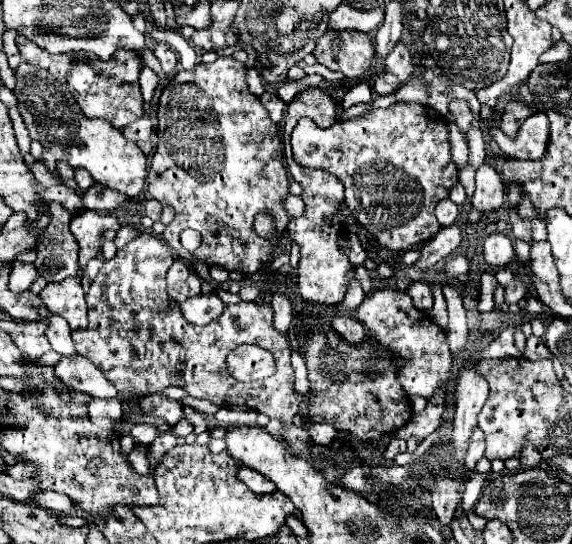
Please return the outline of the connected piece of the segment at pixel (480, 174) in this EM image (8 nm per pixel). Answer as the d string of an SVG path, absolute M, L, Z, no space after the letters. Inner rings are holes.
M484 161L476 169L476 191L472 197L472 207L478 209L480 213L486 213L500 209L504 201L506 201L506 185L500 173L490 163Z

